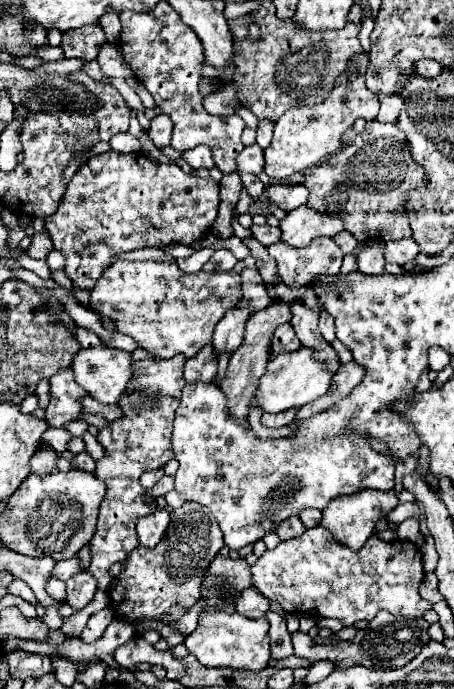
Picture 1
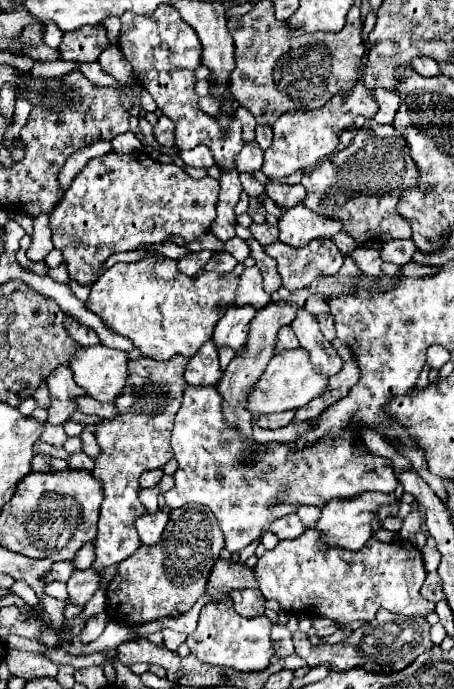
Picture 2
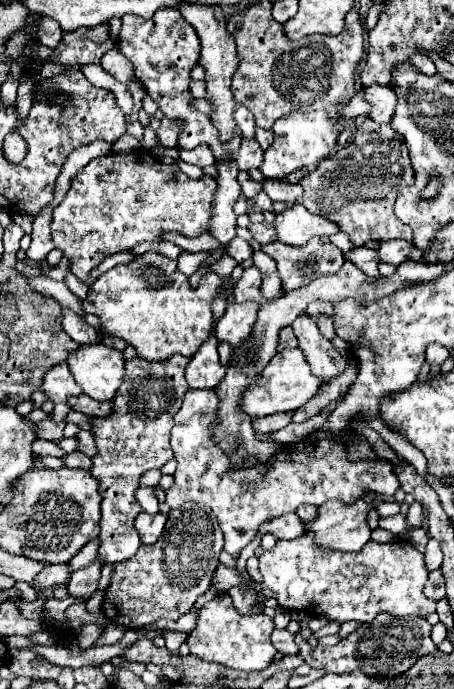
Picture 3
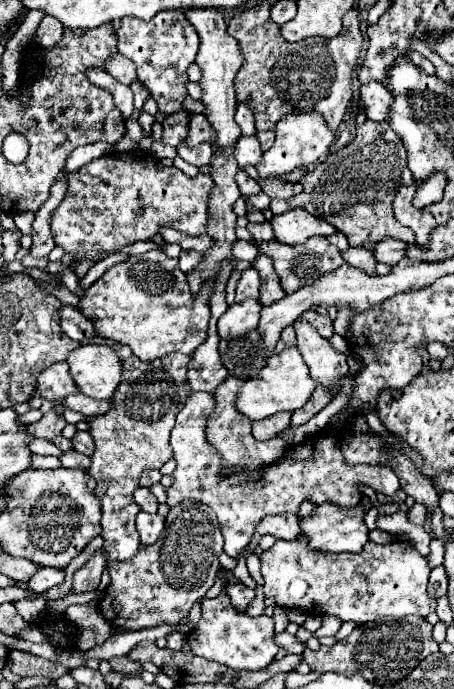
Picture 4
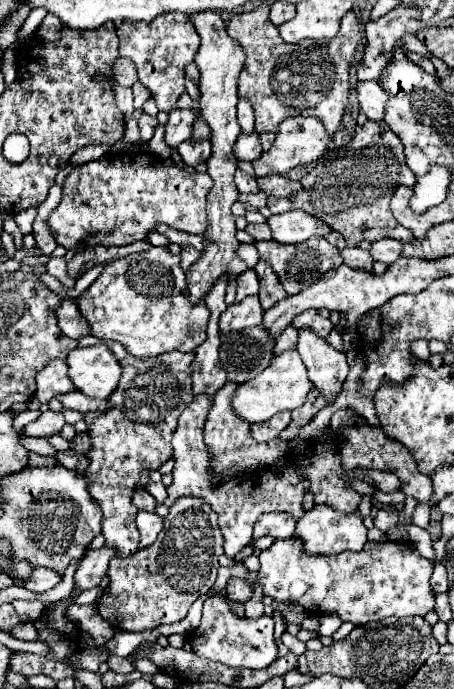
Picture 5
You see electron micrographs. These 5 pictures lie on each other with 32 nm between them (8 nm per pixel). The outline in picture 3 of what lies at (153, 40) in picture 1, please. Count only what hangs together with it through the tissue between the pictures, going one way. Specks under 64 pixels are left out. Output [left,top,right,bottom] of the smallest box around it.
[118,8,242,162]

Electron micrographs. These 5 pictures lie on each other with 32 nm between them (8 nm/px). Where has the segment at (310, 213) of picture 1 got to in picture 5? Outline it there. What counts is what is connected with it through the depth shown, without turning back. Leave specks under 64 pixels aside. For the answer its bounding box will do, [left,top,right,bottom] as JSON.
[268,210,332,244]

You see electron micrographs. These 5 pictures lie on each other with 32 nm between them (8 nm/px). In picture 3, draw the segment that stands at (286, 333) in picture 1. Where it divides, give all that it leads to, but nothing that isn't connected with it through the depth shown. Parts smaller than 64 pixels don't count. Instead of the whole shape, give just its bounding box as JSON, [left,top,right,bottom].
[278,326,298,350]

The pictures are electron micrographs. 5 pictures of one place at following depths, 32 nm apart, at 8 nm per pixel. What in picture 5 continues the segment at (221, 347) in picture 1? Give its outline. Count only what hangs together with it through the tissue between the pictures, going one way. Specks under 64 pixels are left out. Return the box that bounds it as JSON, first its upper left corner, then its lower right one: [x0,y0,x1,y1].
[220,296,262,336]

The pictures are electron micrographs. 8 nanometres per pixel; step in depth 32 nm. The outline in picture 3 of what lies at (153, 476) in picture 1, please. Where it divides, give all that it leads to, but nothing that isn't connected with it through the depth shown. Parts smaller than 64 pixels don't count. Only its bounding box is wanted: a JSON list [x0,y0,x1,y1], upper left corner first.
[139,469,162,487]

